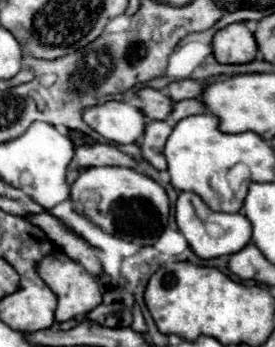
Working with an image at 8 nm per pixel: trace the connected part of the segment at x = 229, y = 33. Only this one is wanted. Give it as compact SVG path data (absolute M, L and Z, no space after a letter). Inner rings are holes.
M232 23L216 31L212 49L220 63L250 63L258 55L256 39L244 23Z

